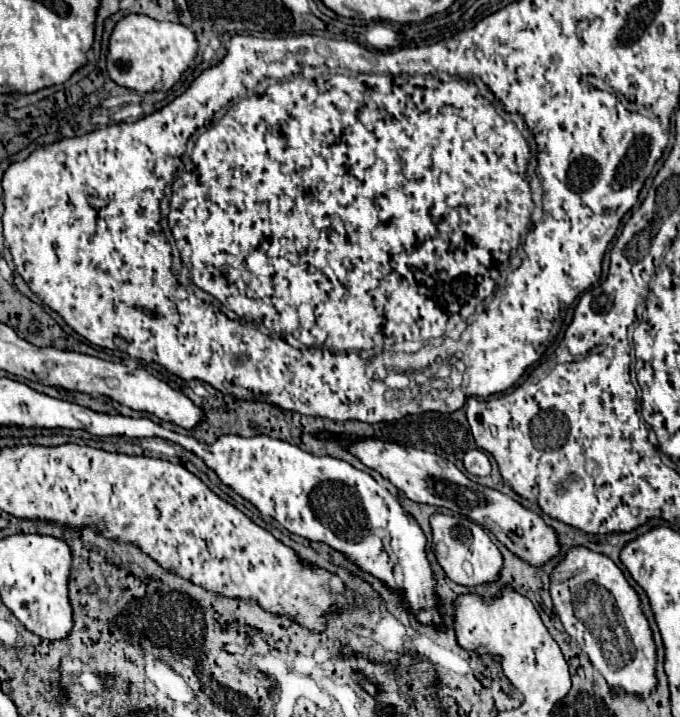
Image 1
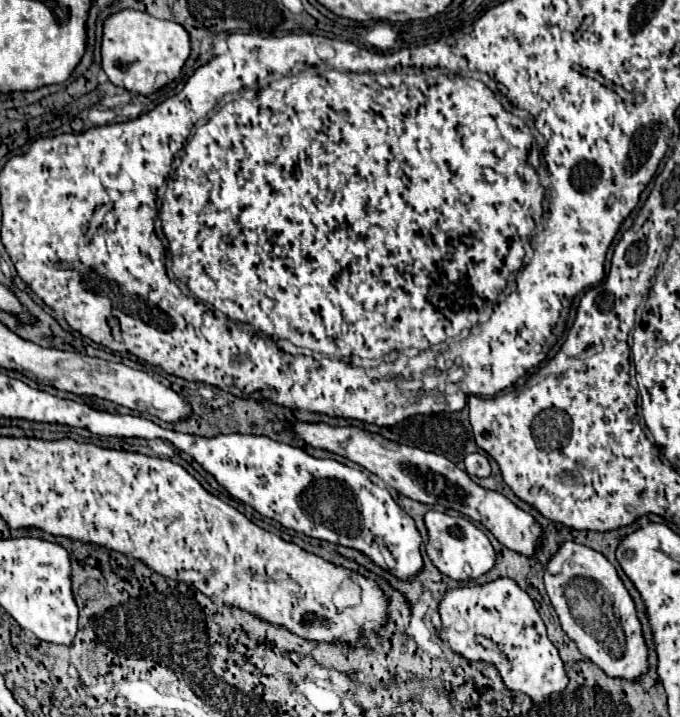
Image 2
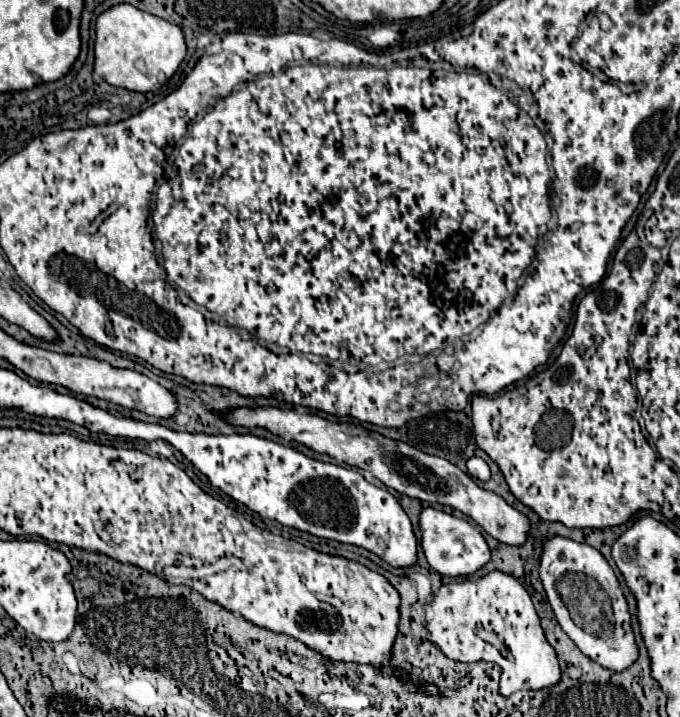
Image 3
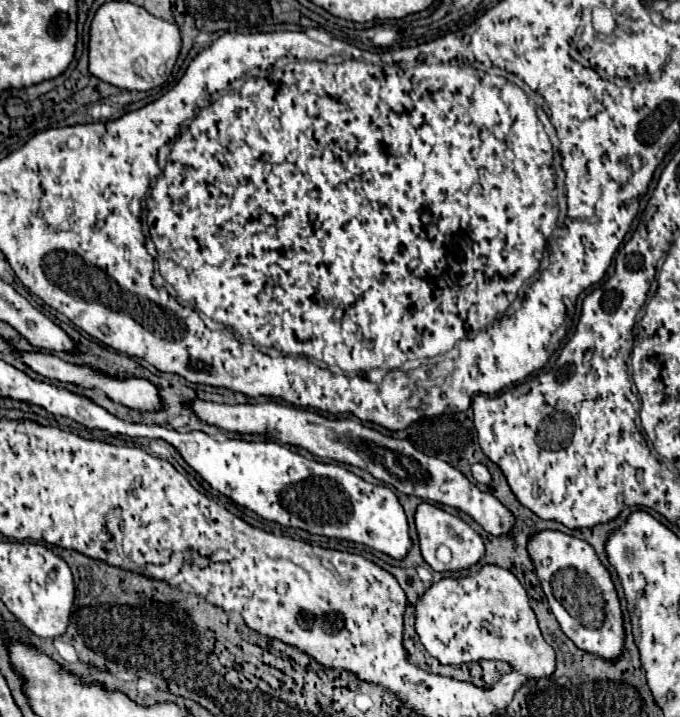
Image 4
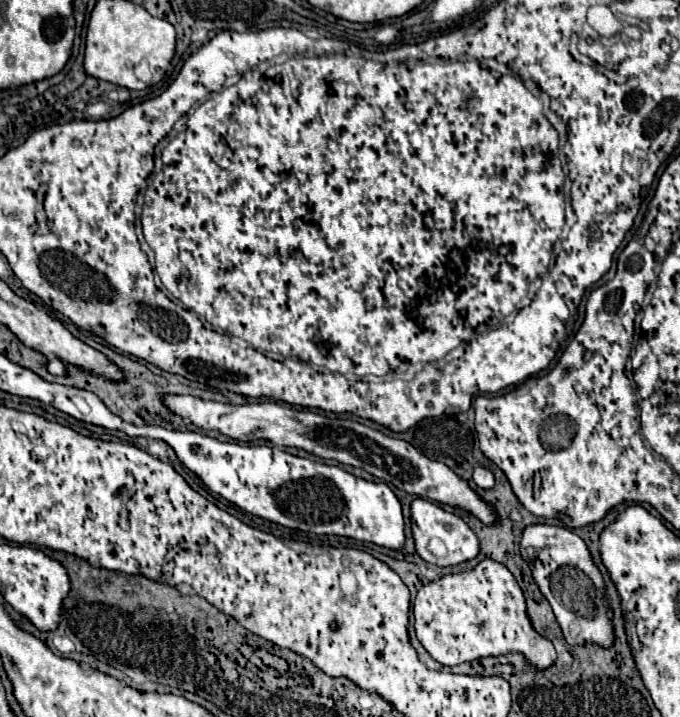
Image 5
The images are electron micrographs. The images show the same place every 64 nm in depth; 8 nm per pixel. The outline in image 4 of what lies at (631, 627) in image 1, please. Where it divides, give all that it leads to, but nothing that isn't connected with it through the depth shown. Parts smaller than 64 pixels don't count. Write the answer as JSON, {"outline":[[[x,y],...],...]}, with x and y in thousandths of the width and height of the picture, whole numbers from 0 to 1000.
{"outline":[[[794,739],[776,750],[776,773],[826,881],[853,904],[888,921],[909,921],[918,898],[915,854],[894,795],[882,787],[874,764],[824,739]]]}

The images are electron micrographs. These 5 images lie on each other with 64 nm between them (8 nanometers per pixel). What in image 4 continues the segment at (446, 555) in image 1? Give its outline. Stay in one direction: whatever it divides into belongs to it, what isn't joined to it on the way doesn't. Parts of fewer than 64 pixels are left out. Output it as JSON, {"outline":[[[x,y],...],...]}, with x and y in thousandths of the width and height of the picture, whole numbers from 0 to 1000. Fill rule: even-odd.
{"outline":[[[618,700],[615,709],[612,709],[612,717],[609,717],[609,731],[612,731],[612,742],[615,742],[615,756],[618,756],[618,770],[621,770],[621,778],[644,798],[656,798],[656,795],[679,795],[679,792],[688,792],[694,787],[700,787],[709,775],[712,775],[712,756],[706,750],[706,745],[691,736],[679,722],[632,703],[632,700]],[[644,762],[659,762],[662,770],[665,770],[665,781],[659,787],[647,784],[641,778],[641,764]]]}

